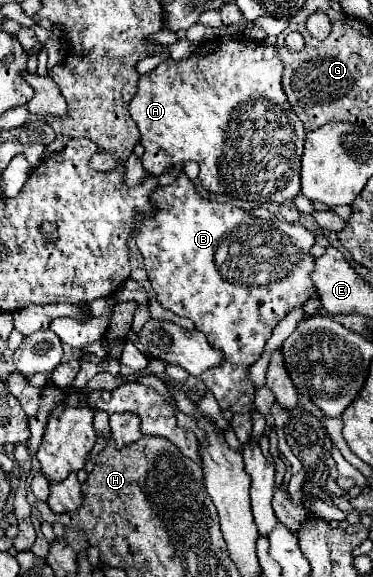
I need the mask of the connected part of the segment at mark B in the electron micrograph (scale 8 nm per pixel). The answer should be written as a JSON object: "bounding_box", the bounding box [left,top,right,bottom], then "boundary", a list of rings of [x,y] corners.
{"bounding_box":[135,170,315,414],"boundary":[[[183,170],[173,184],[157,186],[157,190],[153,190],[151,204],[155,214],[139,216],[135,244],[145,260],[145,270],[157,300],[167,310],[193,320],[195,330],[203,332],[207,342],[223,354],[223,362],[217,368],[201,374],[201,380],[213,392],[221,410],[251,414],[255,412],[255,384],[247,376],[249,366],[261,358],[265,352],[265,342],[271,338],[273,328],[287,316],[287,312],[299,304],[305,304],[311,292],[315,292],[309,276],[315,268],[315,260],[309,256],[315,236],[301,224],[261,220],[229,202],[203,198],[197,194],[195,184]]]}

